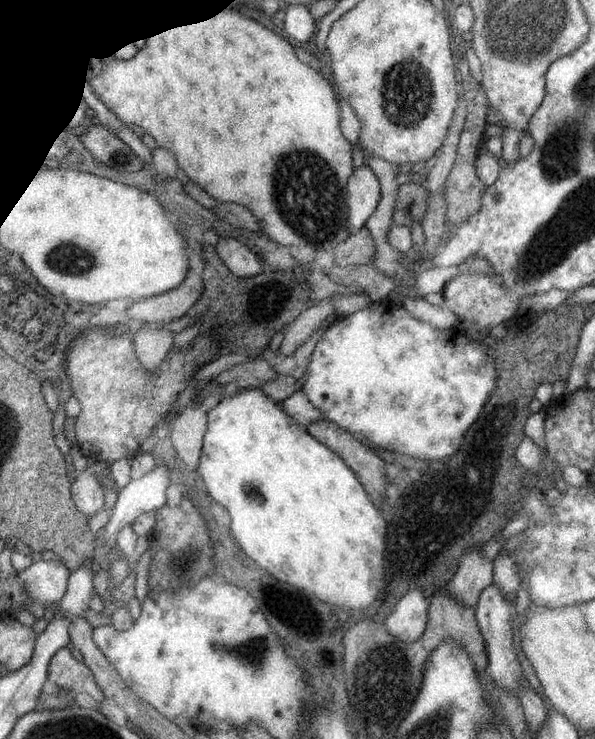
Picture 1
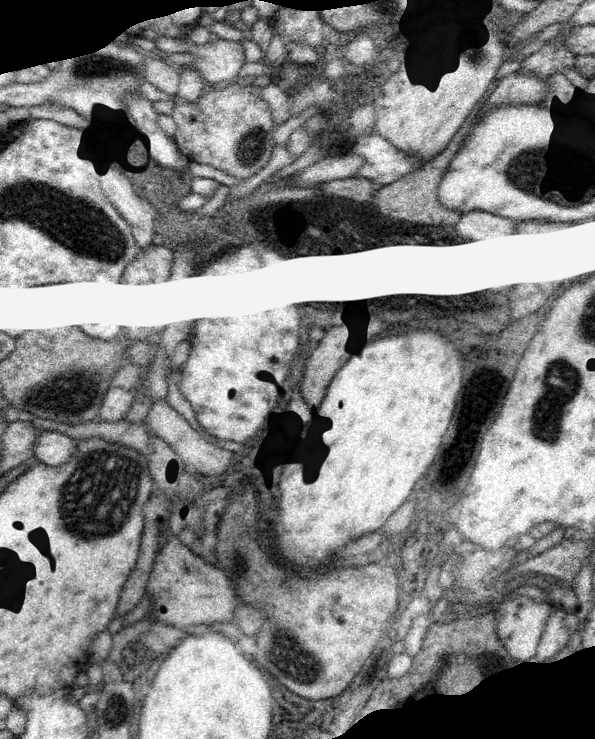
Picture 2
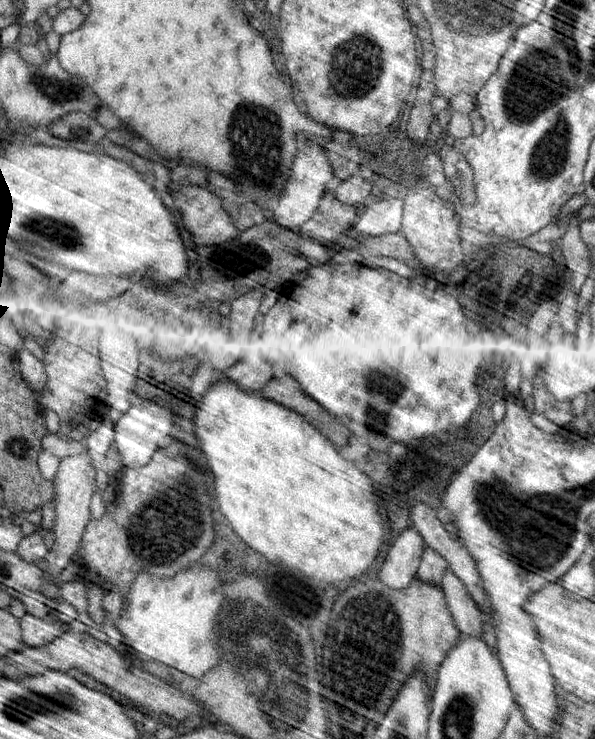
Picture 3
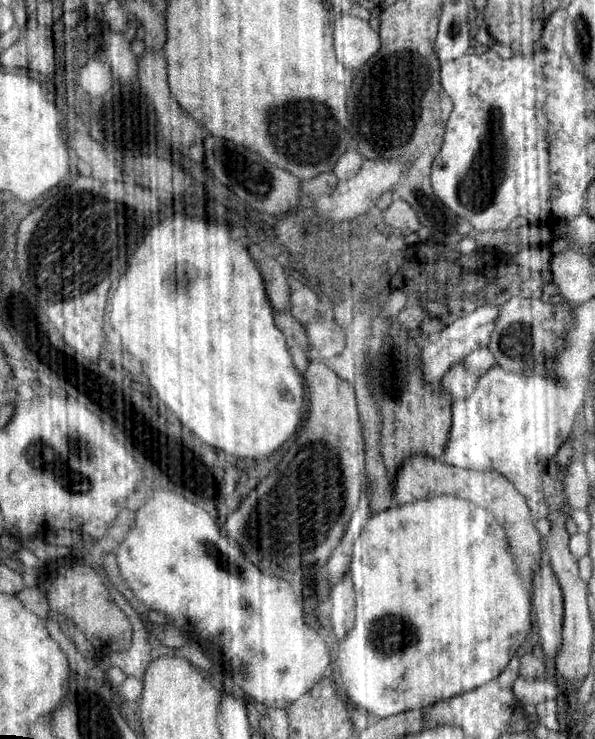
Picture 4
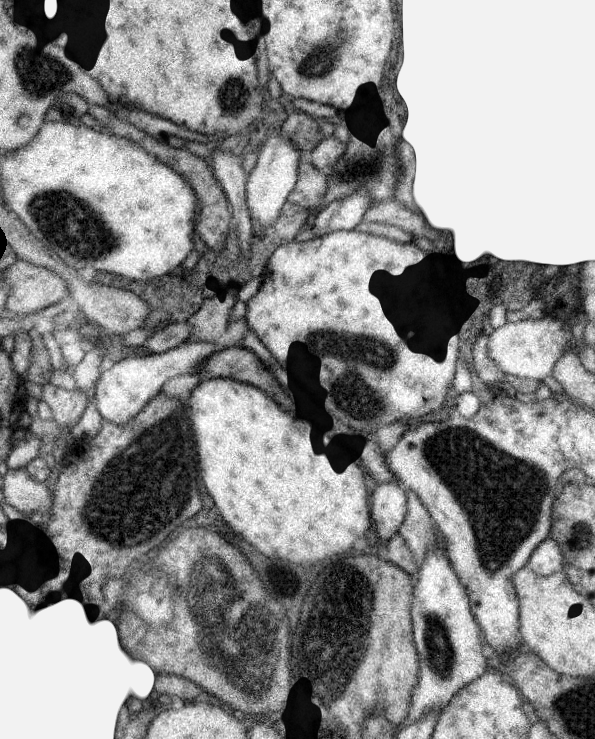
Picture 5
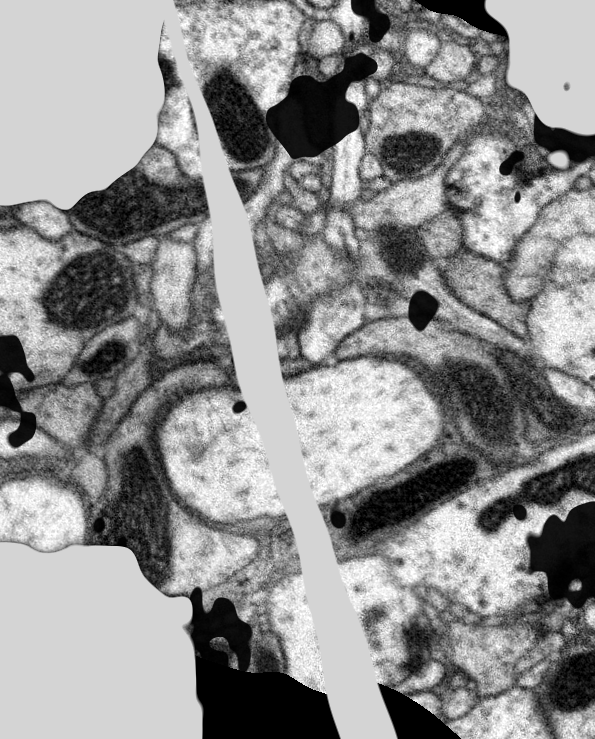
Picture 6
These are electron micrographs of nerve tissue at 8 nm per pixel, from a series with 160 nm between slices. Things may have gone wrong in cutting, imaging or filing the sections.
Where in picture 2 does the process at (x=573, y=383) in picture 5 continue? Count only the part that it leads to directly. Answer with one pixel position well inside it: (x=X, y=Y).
(x=220, y=61)

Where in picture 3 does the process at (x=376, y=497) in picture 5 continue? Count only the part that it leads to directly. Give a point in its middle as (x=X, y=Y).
(x=404, y=551)

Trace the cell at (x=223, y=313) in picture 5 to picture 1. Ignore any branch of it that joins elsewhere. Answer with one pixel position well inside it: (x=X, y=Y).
(x=297, y=332)

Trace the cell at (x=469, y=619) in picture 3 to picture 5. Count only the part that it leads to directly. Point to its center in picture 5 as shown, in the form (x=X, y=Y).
(x=418, y=530)

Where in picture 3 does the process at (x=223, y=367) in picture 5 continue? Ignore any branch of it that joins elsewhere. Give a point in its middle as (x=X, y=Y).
(x=285, y=391)

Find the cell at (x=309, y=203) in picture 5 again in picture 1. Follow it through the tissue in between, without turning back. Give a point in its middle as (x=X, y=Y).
(x=359, y=249)

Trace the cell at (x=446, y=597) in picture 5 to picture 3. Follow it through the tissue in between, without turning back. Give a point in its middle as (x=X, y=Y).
(x=470, y=700)

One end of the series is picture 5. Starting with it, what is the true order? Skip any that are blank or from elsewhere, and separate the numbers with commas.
5, 3, 1, 2, 6, 4

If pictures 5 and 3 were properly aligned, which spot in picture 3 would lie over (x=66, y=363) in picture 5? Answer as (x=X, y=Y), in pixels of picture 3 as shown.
(x=93, y=388)

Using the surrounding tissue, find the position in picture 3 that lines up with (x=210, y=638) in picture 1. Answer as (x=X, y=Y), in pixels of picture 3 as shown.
(x=191, y=606)

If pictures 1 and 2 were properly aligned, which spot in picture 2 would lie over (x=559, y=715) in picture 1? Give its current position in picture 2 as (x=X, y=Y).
(x=498, y=69)

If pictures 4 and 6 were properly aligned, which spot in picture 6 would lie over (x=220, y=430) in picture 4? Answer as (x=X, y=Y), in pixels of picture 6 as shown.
(x=382, y=457)

